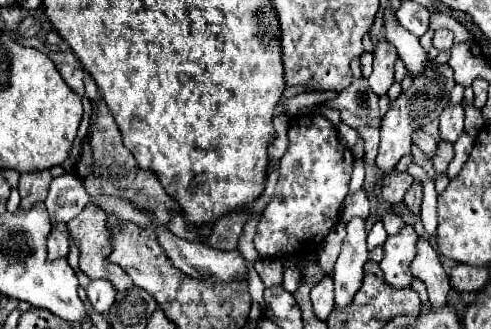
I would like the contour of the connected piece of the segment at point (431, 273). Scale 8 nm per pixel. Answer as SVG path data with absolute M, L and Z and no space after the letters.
M427 239L417 241L417 257L411 265L411 271L417 279L421 279L427 287L429 293L429 303L431 309L441 309L447 305L447 295L451 291L449 285L449 277L435 253L435 249L431 247L431 243Z

